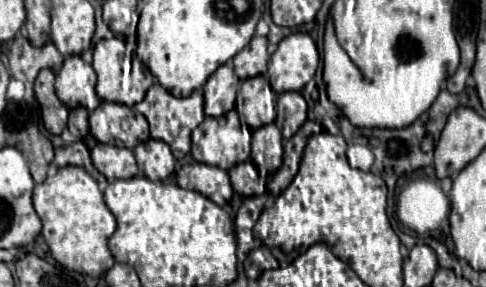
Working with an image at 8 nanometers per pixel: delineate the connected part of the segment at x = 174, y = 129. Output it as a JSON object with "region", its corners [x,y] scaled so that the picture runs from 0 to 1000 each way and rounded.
{"region":[[[317,293],[305,321],[296,355],[276,369],[288,397],[300,404],[309,432],[309,474],[317,488],[337,488],[350,516],[362,557],[374,557],[391,530],[391,467],[395,453],[420,418],[420,348],[416,321],[399,314],[387,341],[358,341],[346,314],[337,314],[329,293]]]}

